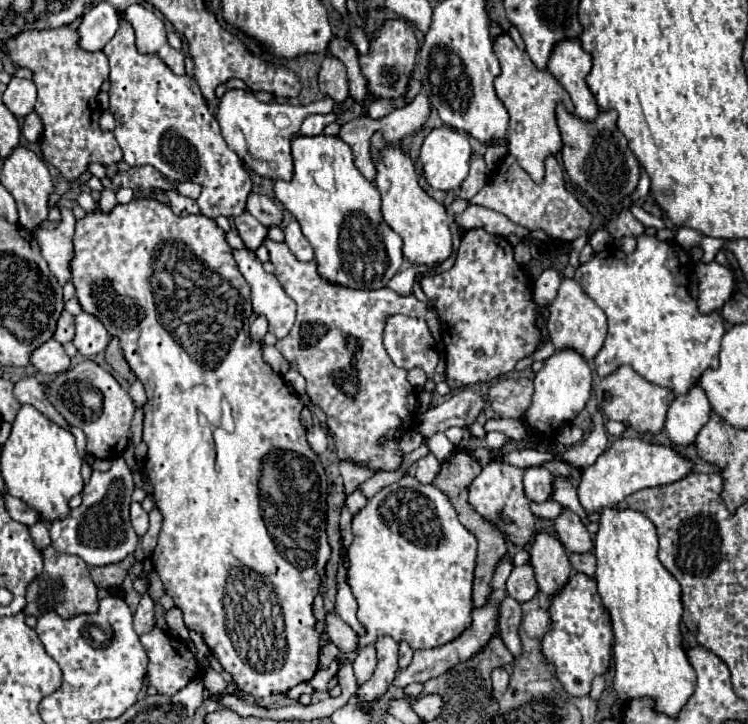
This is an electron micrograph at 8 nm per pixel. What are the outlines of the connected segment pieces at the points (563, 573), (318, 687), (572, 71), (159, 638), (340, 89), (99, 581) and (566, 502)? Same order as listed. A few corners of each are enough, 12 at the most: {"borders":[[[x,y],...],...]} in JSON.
{"borders":[[[537,532],[529,554],[539,590],[553,596],[571,576],[567,550]],[[334,659],[324,672],[318,669],[310,684],[316,692],[326,691],[338,670]],[[577,38],[555,44],[547,70],[563,84],[575,114],[599,112],[585,76],[593,58]],[[167,632],[141,636],[149,686],[173,696],[195,674],[193,652]],[[327,56],[319,70],[319,90],[335,104],[349,96],[341,60]],[[135,556],[91,568],[97,588],[117,588],[123,584]],[[555,476],[551,500],[589,524],[569,476]]]}

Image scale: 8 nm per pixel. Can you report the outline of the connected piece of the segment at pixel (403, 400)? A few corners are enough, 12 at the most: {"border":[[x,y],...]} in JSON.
{"border":[[265,240],[297,320],[275,348],[307,380],[339,460],[403,464],[417,414],[383,348],[415,296],[333,284]]}

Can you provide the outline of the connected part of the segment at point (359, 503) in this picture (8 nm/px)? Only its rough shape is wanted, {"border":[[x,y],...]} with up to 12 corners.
{"border":[[355,490],[347,496],[351,516],[365,508],[367,498]]}

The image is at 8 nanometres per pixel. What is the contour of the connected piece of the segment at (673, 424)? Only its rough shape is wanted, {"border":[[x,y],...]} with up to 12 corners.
{"border":[[699,384],[675,396],[665,420],[667,436],[695,442],[711,404]]}

